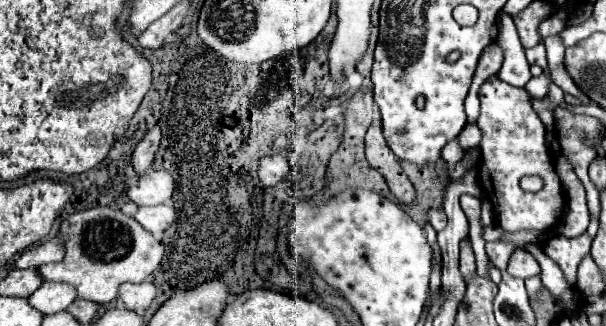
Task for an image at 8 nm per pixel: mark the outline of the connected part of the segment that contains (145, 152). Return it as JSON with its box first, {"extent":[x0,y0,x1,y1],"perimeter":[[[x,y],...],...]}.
{"extent":[132,126,160,176],"perimeter":[[[152,126],[132,152],[132,164],[134,164],[134,170],[138,172],[138,176],[144,176],[148,172],[148,168],[154,160],[154,154],[158,150],[158,144],[160,144],[160,128]]]}

